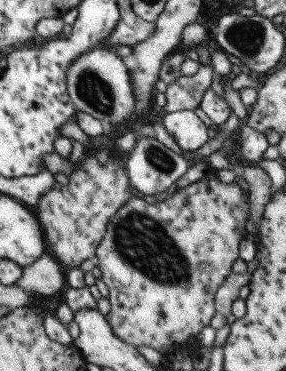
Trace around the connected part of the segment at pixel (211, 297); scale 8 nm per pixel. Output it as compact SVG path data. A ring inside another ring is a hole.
M214 172L208 173L202 179L177 190L173 195L160 203L149 204L143 196L133 197L128 204L120 208L120 211L113 216L110 221L108 234L101 241L97 251L98 265L102 270L102 280L105 282L109 290L108 300L110 301L110 311L106 314L106 319L111 324L113 332L117 338L123 340L132 347L143 348L149 346L157 351L165 350L166 354L169 351L175 350L175 347L191 348L196 345L195 336L207 328L213 320L216 312L216 294L220 286L231 276L233 272L233 264L240 259L241 241L247 236L247 220L249 220L249 195L248 192L243 192L243 188L233 181L225 184L217 180Z

